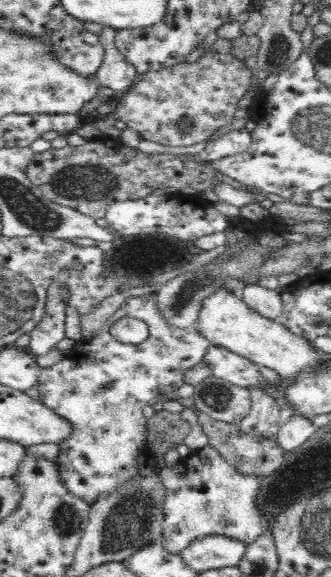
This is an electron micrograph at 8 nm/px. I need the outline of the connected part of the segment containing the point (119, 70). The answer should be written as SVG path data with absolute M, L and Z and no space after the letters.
M107 27L100 33L101 43L105 46L105 55L95 77L103 87L126 92L139 78L139 73L117 49L114 44L114 34L115 31Z

